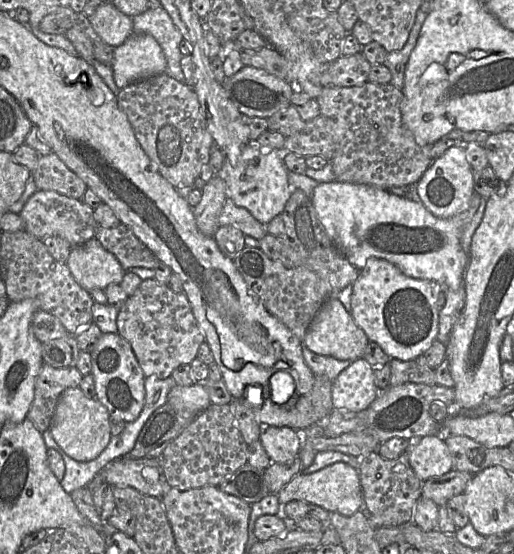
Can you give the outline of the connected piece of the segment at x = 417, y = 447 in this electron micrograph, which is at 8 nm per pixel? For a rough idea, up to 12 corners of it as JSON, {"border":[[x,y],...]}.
{"border":[[443,434],[413,441],[409,463],[423,482],[453,470]]}

